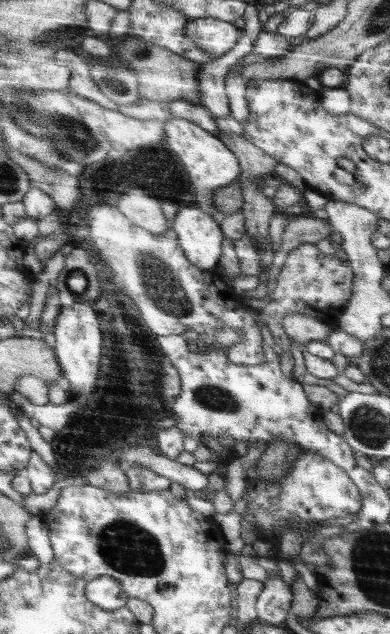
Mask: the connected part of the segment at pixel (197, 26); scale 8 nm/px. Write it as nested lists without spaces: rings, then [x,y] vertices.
[[[216,18],[192,19],[186,24],[186,36],[214,58],[228,53],[236,45],[240,35],[241,30],[233,23]]]

